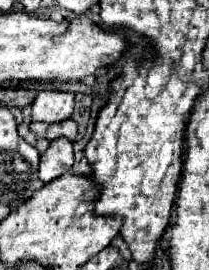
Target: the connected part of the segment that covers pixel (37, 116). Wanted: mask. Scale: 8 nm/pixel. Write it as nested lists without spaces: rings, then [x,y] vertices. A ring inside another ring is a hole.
[[[39,92],[31,104],[33,122],[63,122],[73,114],[73,92]]]

